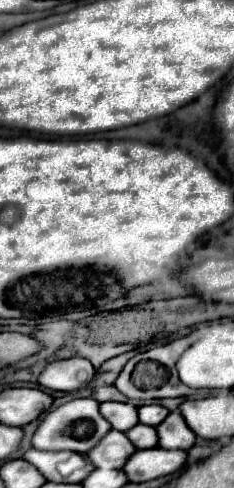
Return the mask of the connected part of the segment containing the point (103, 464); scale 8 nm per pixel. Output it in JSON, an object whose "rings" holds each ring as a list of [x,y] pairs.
{"rings":[[[109,430],[99,442],[99,446],[91,448],[87,456],[95,468],[121,468],[133,452],[135,446],[123,432]]]}

